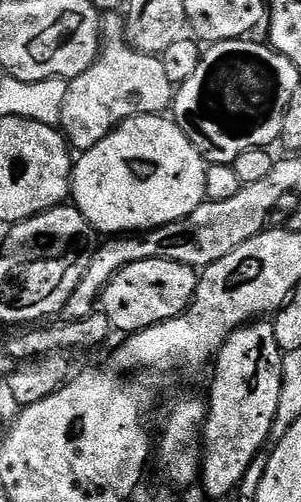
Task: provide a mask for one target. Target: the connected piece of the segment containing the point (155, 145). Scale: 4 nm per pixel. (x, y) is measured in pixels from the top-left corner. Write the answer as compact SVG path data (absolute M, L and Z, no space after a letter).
M163 114L134 116L125 123L118 124L110 134L101 138L101 142L97 142L97 146L82 153L74 161L70 199L96 233L138 234L148 228L160 228L193 214L193 210L197 210L197 206L201 206L207 199L207 165L203 155L195 149L193 142L189 142L189 138L185 138L174 119Z

